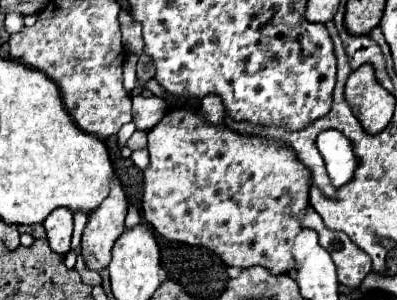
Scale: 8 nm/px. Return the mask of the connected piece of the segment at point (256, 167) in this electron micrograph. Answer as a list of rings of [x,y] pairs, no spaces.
[[[177,108],[177,110],[167,112],[163,116],[163,120],[149,132],[149,158],[151,158],[151,164],[145,170],[143,216],[163,238],[167,238],[171,242],[187,242],[191,246],[205,246],[205,248],[213,250],[227,266],[247,268],[247,266],[259,264],[259,266],[269,268],[273,274],[285,274],[291,270],[291,244],[301,228],[295,214],[299,214],[299,212],[303,212],[303,208],[307,208],[307,190],[311,184],[307,168],[297,160],[297,156],[291,148],[287,148],[285,144],[265,140],[265,138],[257,138],[257,136],[239,136],[225,126],[207,124],[195,110],[179,110]]]

